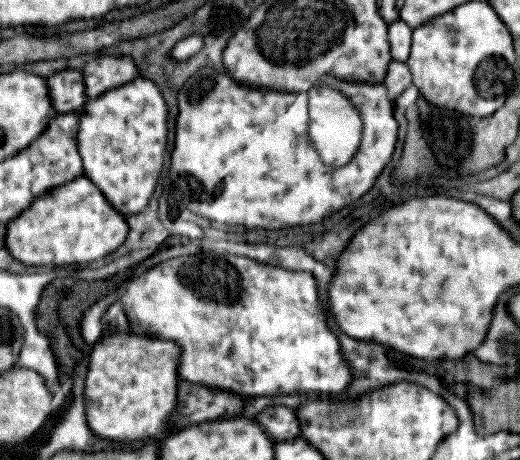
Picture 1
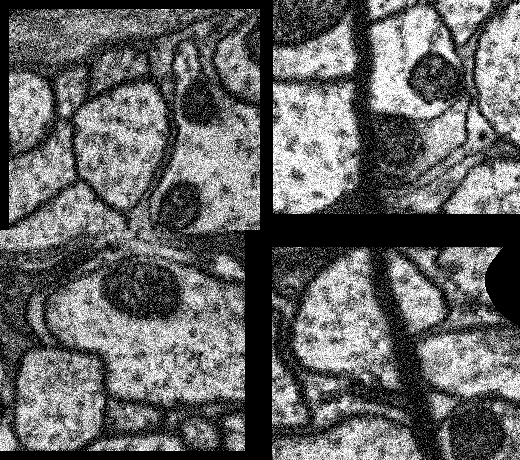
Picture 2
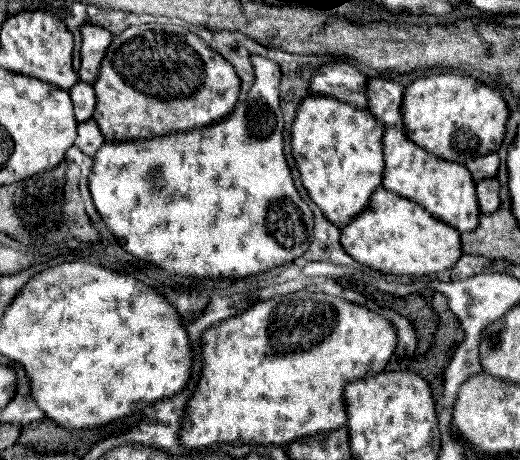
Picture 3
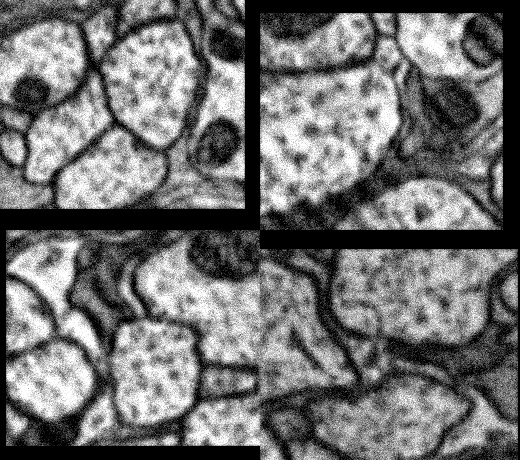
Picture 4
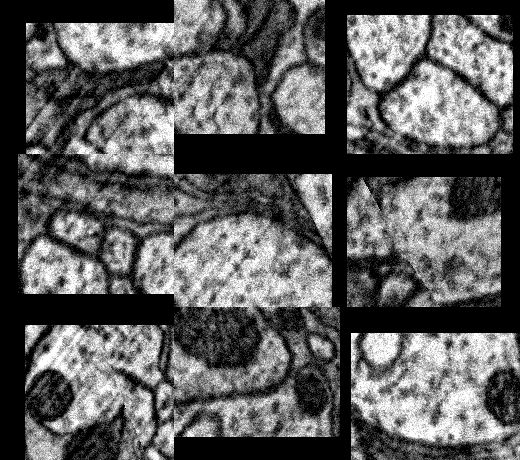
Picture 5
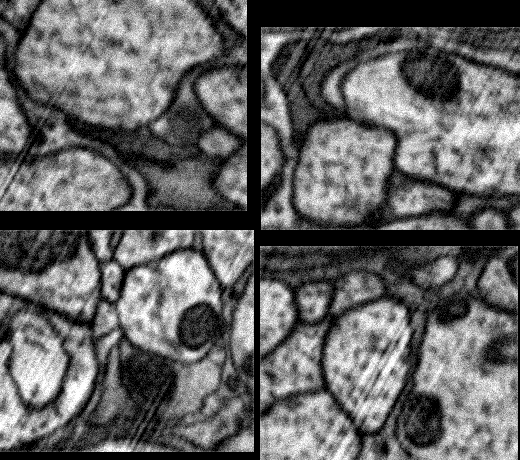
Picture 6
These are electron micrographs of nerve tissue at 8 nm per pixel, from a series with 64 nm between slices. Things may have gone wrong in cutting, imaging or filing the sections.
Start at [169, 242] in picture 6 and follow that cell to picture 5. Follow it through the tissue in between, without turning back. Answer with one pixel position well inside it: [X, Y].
[124, 339]

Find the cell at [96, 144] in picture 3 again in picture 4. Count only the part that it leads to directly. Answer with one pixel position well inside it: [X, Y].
[388, 54]

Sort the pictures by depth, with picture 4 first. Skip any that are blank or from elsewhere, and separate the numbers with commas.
4, 2, 3, 5, 1, 6

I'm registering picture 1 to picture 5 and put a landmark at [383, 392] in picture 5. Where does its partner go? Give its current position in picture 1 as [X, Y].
[332, 174]

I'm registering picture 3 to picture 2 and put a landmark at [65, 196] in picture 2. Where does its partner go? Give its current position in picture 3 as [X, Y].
[393, 203]

